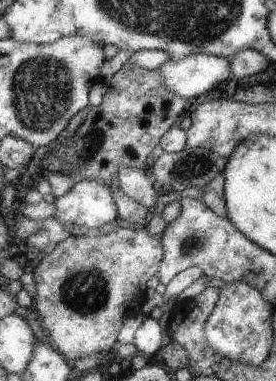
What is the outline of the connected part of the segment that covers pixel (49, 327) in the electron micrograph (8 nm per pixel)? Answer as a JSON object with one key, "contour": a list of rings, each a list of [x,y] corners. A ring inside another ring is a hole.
{"contour":[[[127,227],[116,228],[106,235],[69,236],[58,243],[52,252],[32,267],[37,289],[33,309],[42,324],[45,338],[69,361],[100,352],[110,353],[114,344],[119,342],[124,322],[136,310],[134,302],[144,302],[148,282],[152,276],[159,274],[164,254],[160,234],[147,234],[145,229]]]}

